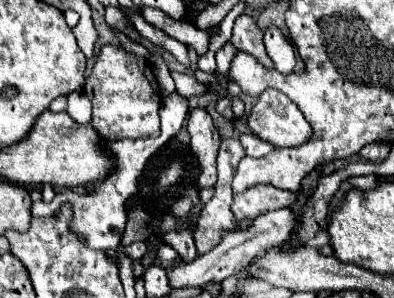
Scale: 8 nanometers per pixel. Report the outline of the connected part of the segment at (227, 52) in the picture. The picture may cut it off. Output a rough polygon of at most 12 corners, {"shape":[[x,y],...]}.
{"shape":[[231,43],[217,51],[217,71],[229,73],[237,49]]}

